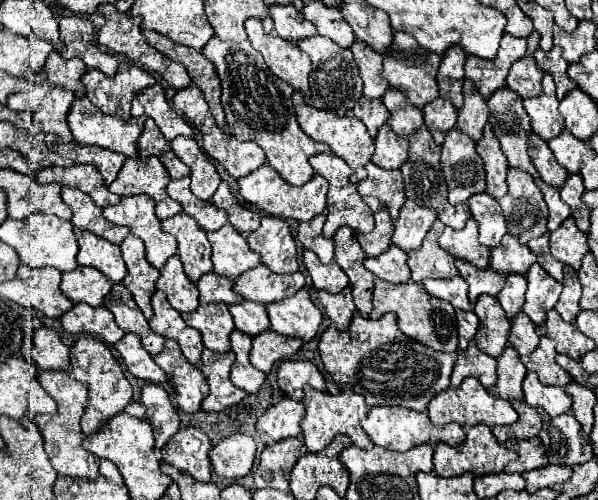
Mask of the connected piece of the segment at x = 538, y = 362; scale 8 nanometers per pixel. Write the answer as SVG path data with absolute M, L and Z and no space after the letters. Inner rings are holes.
M541 337L539 347L533 353L521 357L521 361L529 371L535 371L539 375L541 383L565 387L573 381L573 377L555 363L555 355L557 351L553 347L553 341L549 337Z

